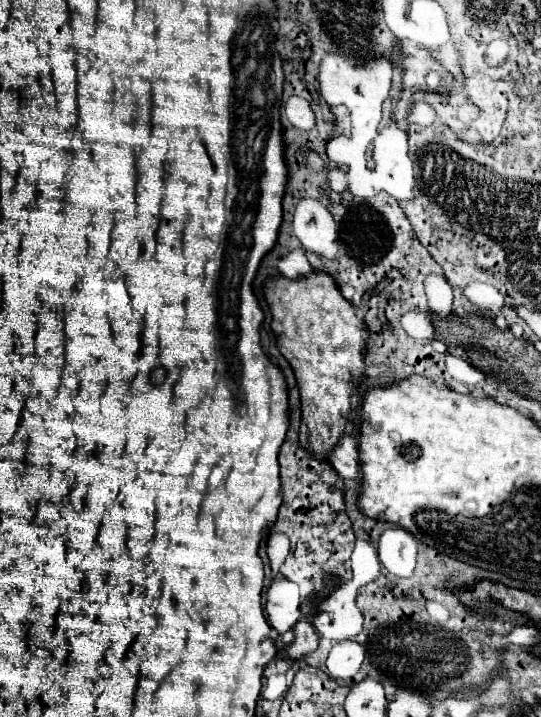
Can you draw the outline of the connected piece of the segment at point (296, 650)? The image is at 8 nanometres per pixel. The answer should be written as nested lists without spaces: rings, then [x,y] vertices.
[[[312,610],[308,616],[304,616],[304,618],[292,628],[294,640],[292,640],[292,646],[286,646],[286,648],[280,652],[282,658],[298,660],[298,658],[302,658],[304,654],[314,652],[314,650],[318,648],[318,634],[316,634],[316,632],[312,630],[312,626],[310,626],[312,616],[314,616],[314,610]]]

